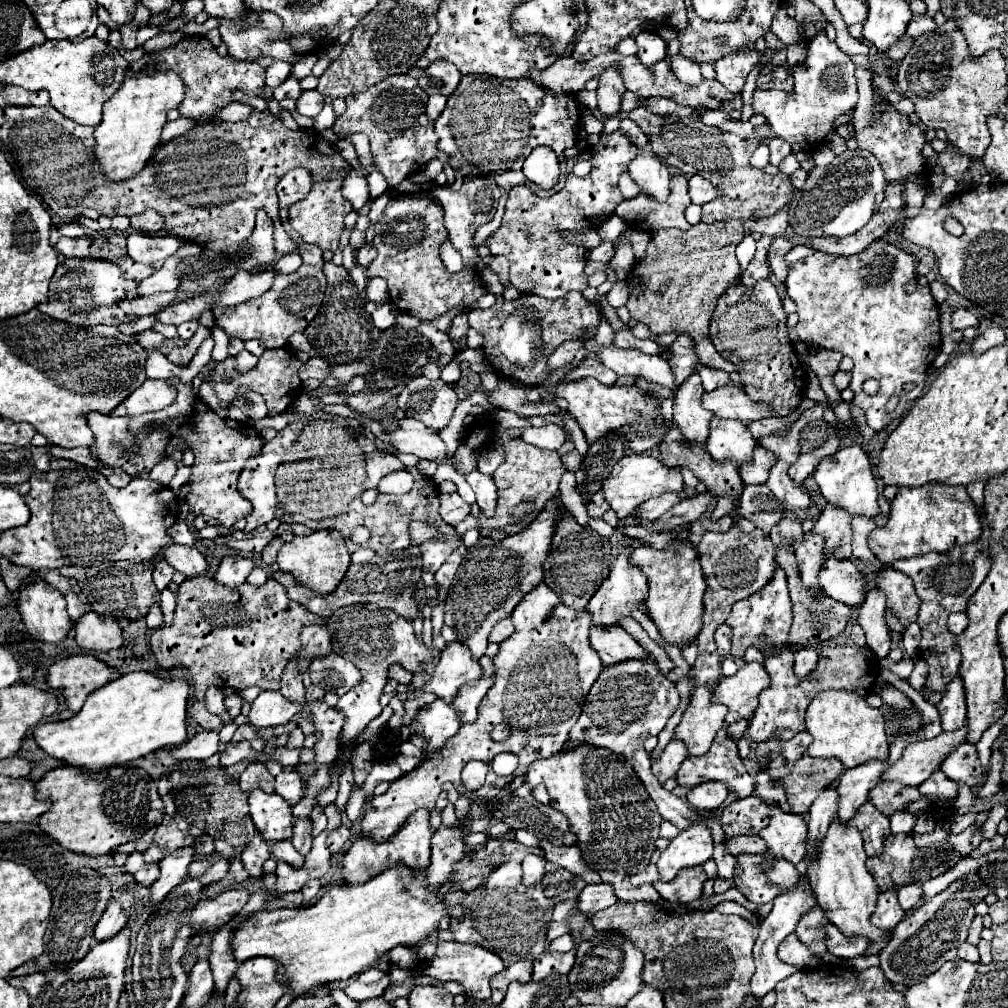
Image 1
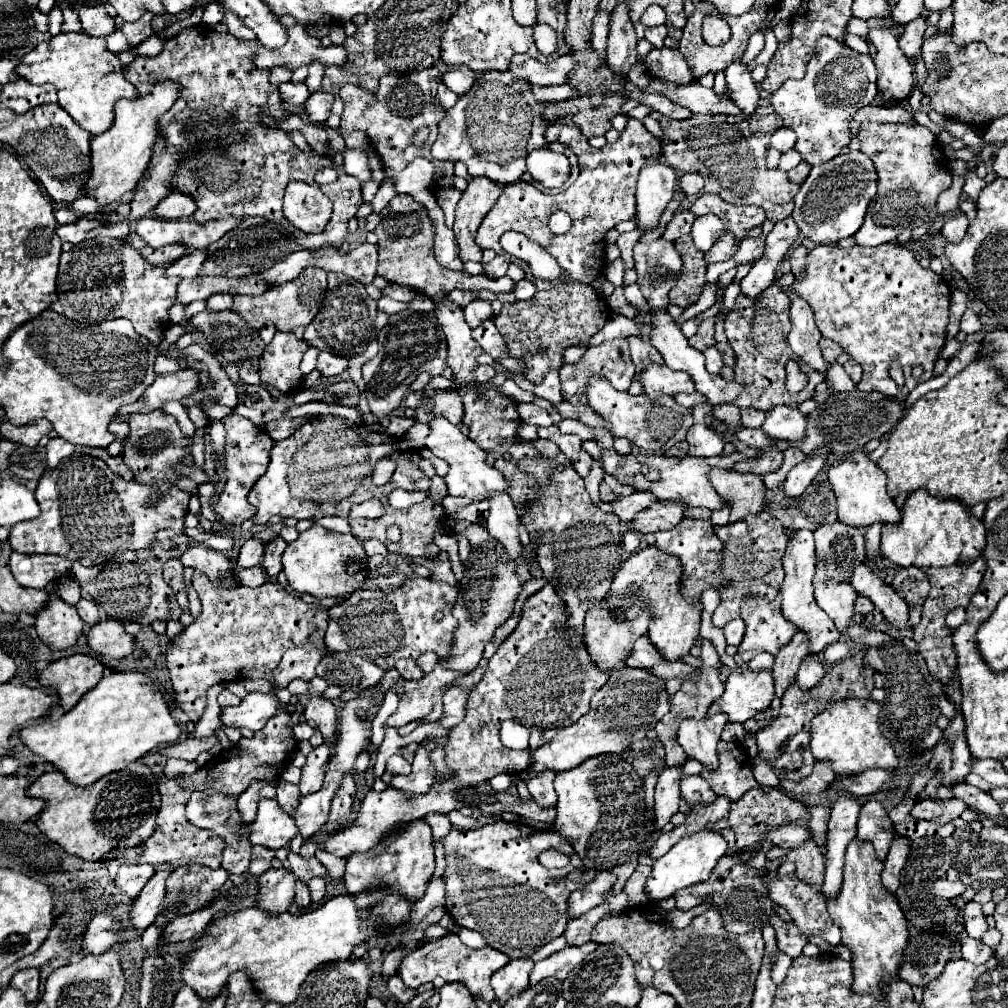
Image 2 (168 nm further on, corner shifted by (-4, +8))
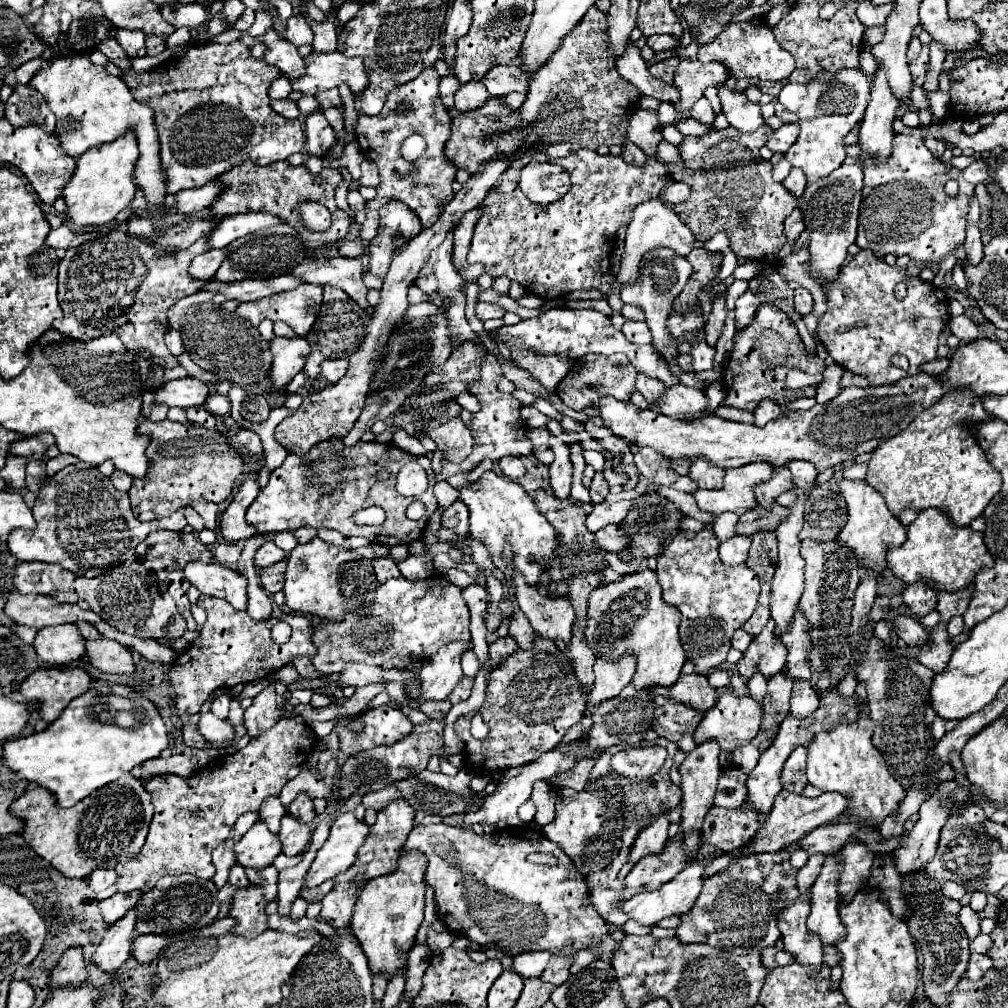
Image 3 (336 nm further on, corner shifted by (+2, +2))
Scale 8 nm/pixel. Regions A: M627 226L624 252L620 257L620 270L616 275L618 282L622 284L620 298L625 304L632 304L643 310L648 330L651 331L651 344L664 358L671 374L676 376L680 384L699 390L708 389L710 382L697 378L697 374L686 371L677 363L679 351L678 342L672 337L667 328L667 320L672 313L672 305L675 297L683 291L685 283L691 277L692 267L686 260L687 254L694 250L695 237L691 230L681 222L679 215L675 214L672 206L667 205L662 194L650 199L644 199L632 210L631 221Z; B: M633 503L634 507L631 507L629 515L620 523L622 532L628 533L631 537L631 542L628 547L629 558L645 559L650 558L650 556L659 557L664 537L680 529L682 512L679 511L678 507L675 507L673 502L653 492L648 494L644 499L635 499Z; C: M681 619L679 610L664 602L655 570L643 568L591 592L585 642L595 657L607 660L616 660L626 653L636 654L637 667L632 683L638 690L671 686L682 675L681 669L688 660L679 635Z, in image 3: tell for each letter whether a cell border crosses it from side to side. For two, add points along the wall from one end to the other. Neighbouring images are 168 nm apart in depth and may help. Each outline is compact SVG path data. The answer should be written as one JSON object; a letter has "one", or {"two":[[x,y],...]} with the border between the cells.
{"A":{"two":[[685,257],[667,247],[650,249],[640,259],[637,276],[622,285]]},"B":"one","C":"one"}

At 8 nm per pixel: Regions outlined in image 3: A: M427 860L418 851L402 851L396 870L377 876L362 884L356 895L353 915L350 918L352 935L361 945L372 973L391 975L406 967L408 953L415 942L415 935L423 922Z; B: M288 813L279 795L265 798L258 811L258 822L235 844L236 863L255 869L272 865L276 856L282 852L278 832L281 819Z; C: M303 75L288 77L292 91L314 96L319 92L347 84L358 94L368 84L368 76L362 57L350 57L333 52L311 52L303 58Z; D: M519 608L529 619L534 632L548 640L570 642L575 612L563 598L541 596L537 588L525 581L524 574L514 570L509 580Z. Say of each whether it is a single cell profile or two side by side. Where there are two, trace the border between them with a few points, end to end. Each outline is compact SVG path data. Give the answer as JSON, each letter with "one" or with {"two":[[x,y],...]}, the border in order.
{"A":"one","B":{"two":[[258,820],[264,821],[277,834]]},"C":"one","D":"one"}

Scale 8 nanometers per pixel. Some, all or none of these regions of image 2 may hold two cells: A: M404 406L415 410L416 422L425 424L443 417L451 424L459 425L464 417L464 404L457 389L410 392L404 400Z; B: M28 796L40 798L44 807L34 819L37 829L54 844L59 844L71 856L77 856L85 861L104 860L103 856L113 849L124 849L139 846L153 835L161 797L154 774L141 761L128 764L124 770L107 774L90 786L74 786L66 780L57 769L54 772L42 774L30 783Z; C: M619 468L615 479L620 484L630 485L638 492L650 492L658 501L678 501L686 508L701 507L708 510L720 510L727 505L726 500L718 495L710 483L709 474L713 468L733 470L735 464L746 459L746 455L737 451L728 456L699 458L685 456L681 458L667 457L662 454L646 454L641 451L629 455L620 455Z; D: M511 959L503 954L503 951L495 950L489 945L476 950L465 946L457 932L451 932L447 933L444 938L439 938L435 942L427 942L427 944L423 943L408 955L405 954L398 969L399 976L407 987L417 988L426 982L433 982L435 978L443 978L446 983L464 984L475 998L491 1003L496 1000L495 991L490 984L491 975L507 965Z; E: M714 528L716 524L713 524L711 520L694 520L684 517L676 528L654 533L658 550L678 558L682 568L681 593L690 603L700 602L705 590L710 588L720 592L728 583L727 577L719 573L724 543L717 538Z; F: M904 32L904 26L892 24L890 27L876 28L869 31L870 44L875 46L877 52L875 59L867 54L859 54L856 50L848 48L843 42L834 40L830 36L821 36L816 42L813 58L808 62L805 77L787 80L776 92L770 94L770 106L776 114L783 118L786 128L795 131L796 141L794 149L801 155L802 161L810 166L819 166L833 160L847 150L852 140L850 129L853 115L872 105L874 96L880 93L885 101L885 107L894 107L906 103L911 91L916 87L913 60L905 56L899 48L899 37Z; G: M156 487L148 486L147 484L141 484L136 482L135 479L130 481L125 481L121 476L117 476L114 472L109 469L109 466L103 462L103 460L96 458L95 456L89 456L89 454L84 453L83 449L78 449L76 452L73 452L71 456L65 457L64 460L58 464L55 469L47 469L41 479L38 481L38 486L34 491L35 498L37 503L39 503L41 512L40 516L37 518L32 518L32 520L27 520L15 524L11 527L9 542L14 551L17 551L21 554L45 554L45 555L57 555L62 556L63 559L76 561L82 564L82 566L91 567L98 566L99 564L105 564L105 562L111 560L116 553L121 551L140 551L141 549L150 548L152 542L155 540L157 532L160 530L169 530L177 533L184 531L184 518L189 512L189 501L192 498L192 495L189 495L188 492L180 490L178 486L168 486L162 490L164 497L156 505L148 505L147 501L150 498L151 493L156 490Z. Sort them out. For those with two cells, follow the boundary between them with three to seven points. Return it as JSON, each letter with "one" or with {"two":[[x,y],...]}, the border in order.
{"A":"one","B":"one","C":{"two":[[635,452],[639,461],[658,471],[659,478],[651,481],[639,474],[630,485]]},"D":"one","E":"one","F":{"two":[[874,59],[876,76],[878,92]]},"G":"one"}

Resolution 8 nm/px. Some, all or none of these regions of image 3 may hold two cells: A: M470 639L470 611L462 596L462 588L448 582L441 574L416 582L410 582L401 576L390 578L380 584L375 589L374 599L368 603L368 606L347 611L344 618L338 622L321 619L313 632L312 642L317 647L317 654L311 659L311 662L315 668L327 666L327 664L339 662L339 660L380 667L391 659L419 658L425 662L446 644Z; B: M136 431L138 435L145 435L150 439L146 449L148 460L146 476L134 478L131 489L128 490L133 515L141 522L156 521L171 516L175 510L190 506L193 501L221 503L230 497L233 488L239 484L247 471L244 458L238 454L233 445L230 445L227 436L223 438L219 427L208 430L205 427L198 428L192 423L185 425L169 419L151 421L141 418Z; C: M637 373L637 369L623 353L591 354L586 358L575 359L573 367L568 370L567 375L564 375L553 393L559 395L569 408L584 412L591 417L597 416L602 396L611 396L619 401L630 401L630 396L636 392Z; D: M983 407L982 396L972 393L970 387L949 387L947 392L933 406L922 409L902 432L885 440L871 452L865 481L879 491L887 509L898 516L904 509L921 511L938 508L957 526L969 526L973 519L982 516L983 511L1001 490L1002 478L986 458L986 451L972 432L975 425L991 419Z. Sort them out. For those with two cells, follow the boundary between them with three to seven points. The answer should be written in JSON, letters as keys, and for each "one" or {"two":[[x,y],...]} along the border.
{"A":"one","B":"one","C":"one","D":"one"}

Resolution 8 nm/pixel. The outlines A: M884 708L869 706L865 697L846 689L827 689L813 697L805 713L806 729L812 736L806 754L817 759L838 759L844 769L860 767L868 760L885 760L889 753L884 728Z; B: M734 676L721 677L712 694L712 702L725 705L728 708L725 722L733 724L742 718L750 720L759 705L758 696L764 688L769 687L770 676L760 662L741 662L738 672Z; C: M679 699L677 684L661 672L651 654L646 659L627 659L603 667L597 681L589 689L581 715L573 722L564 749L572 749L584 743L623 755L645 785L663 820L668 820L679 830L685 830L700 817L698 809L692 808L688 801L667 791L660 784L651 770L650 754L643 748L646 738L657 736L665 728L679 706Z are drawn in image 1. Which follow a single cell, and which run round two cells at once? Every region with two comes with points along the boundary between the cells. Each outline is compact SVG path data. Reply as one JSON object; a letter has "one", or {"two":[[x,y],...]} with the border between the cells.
{"A":"one","B":"one","C":"one"}

